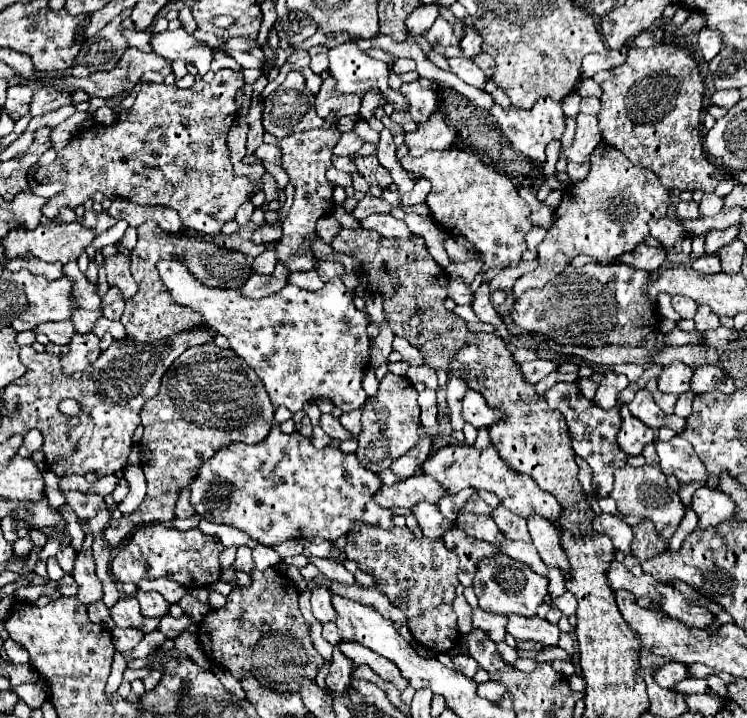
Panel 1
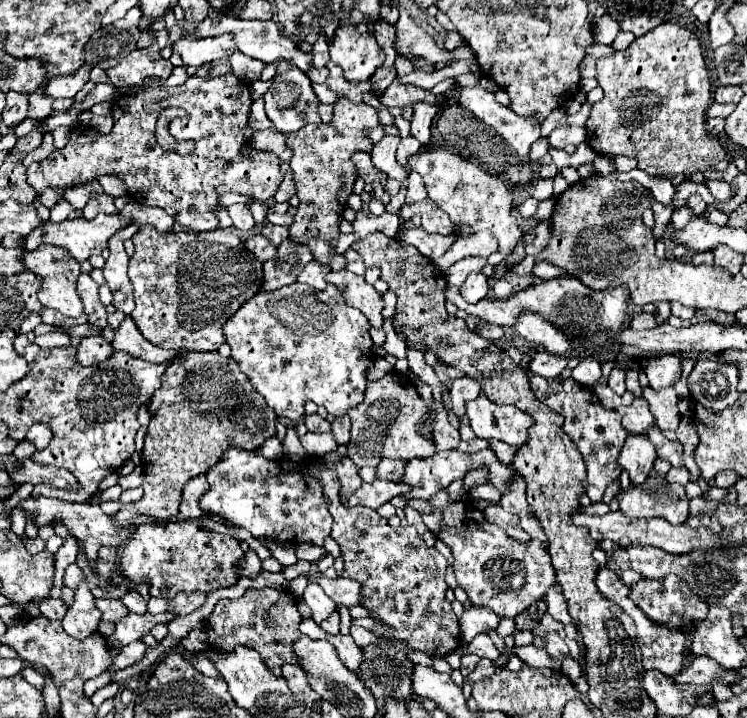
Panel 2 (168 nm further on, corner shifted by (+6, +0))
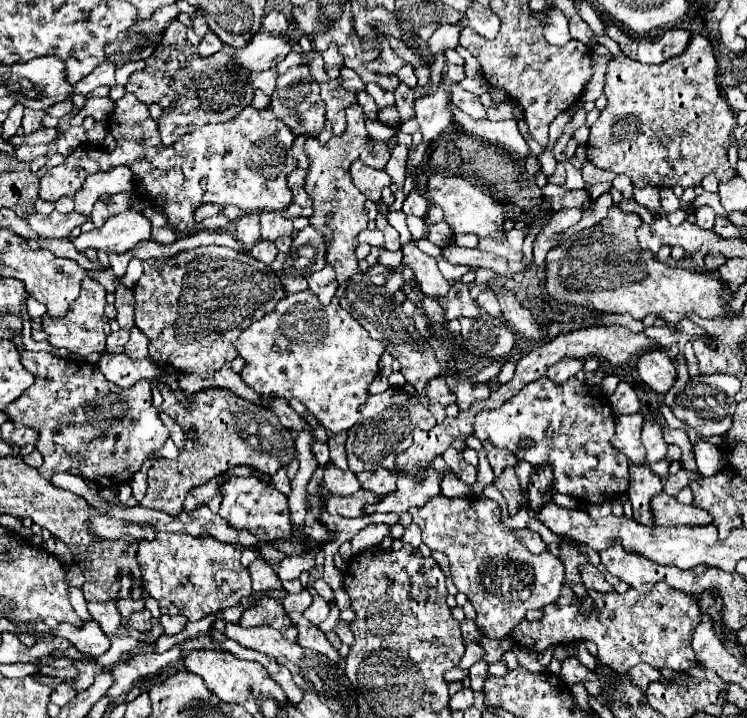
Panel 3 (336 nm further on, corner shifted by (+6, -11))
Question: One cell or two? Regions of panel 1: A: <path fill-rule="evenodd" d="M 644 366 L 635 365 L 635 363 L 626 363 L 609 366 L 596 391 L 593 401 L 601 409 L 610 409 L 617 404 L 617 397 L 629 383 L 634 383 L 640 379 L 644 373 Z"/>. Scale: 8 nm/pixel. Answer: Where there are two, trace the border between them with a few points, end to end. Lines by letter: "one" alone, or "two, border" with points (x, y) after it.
A: two, border (607, 369), (622, 373), (630, 382)

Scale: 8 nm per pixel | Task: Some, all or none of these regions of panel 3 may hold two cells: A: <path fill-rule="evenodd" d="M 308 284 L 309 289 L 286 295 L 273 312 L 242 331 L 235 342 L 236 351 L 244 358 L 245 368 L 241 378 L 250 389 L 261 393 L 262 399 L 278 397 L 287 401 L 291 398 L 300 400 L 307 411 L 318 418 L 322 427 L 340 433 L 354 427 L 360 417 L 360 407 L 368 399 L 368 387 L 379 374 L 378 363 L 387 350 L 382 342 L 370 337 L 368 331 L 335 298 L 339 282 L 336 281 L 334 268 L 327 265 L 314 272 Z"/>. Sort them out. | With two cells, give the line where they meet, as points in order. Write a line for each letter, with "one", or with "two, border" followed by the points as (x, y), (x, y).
A: two, border (309, 288), (324, 305), (334, 296)

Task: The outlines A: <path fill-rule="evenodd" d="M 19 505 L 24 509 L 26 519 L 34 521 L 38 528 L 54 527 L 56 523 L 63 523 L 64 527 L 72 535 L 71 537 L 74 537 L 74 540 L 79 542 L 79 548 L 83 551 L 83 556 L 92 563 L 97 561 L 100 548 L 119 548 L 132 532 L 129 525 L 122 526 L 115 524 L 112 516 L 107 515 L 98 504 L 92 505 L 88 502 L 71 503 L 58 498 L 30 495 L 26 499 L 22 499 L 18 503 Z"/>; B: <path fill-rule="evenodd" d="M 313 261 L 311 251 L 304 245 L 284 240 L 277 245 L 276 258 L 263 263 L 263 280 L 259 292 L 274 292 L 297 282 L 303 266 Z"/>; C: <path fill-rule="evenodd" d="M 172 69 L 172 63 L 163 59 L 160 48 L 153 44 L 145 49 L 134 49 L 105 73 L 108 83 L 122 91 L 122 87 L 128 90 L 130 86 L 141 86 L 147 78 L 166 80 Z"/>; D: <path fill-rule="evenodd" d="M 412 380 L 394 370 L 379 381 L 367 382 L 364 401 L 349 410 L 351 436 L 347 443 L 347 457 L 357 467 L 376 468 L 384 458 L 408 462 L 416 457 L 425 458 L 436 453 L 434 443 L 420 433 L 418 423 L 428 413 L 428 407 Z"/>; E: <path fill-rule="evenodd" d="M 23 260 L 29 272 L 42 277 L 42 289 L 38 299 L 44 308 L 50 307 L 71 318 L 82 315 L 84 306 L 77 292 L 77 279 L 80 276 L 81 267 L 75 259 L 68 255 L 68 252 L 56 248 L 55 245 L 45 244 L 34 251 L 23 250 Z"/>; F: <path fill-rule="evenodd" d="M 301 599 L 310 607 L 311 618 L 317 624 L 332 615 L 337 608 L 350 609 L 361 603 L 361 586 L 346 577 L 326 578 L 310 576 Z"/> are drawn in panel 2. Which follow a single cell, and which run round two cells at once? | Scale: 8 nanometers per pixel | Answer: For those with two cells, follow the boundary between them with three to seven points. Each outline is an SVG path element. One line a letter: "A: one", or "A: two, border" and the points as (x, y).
A: one
B: one
C: one
D: one
E: one
F: two, border (316, 577), (319, 586), (337, 607)

